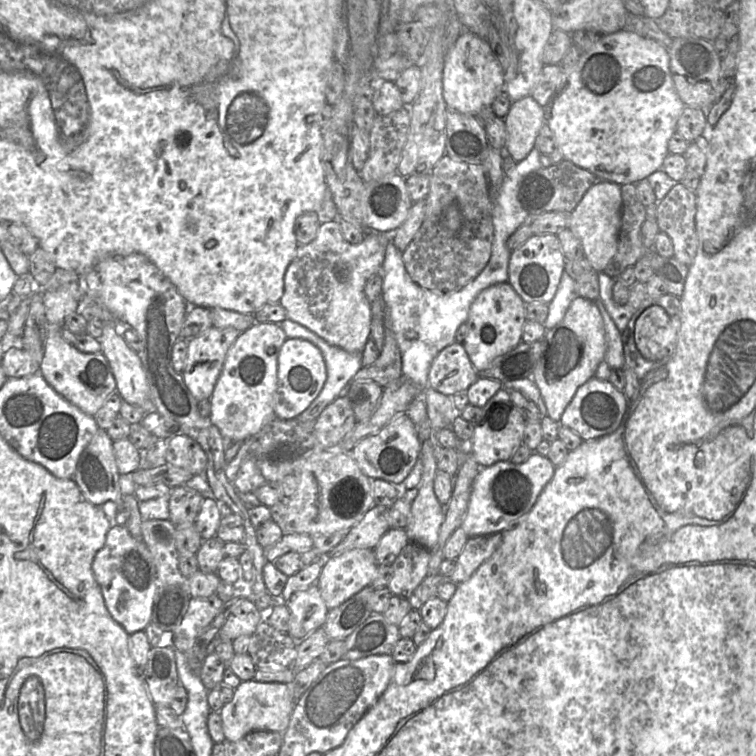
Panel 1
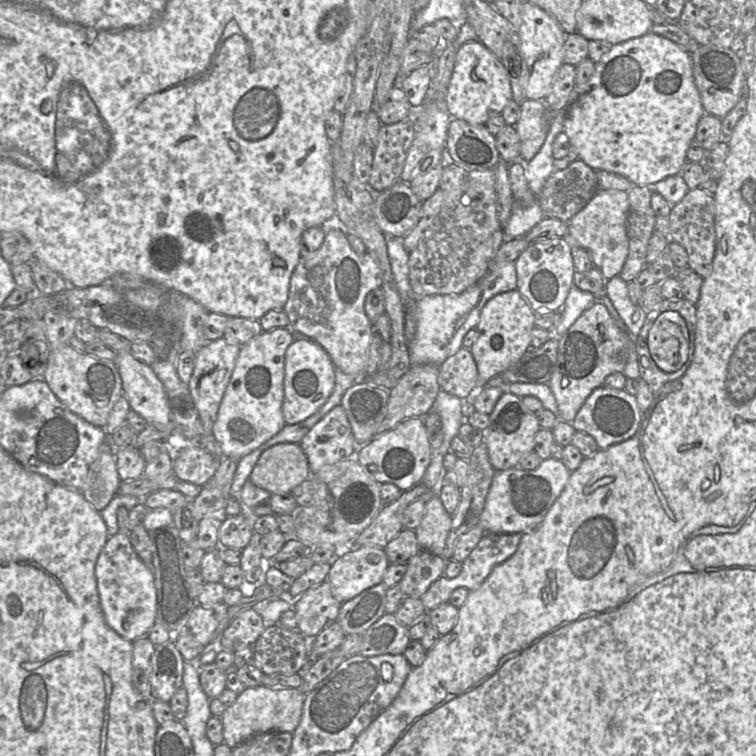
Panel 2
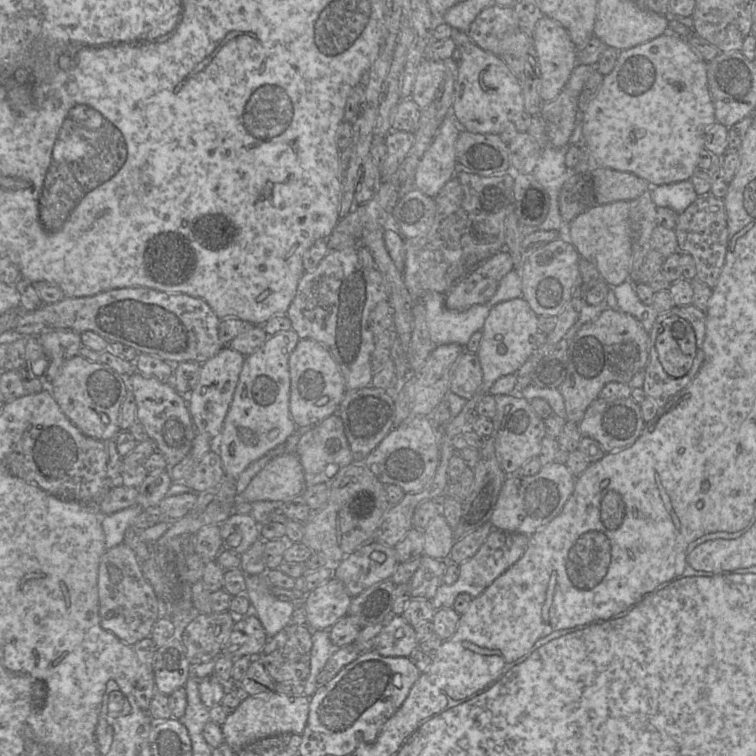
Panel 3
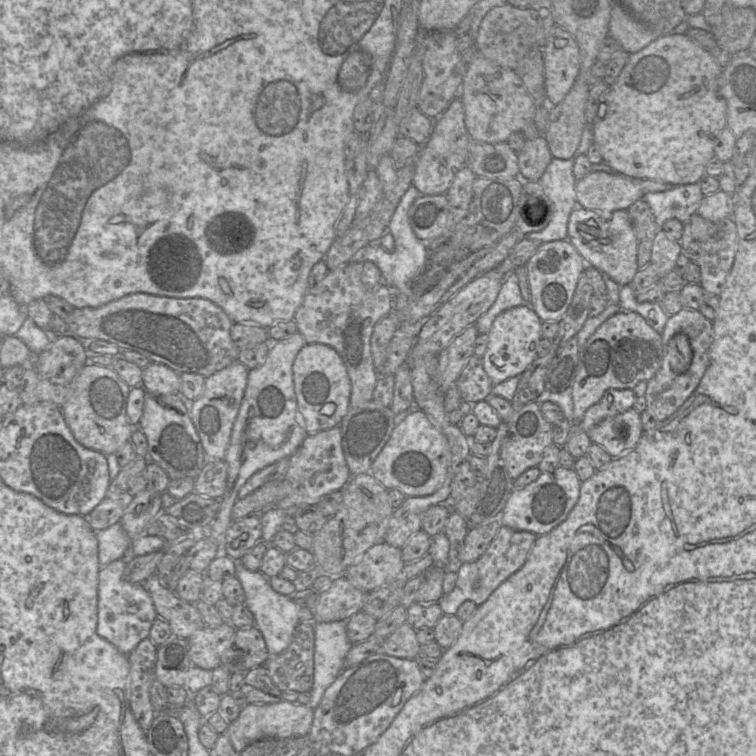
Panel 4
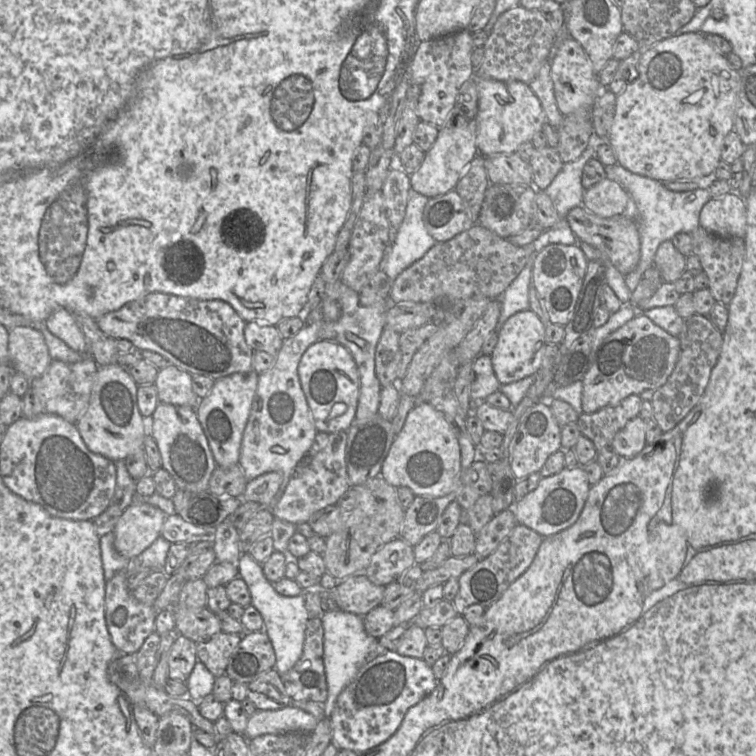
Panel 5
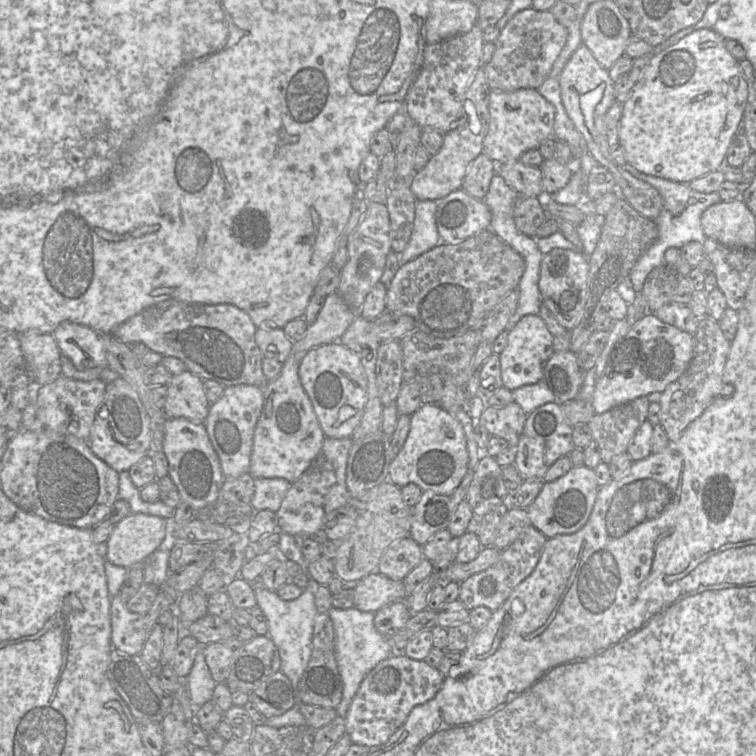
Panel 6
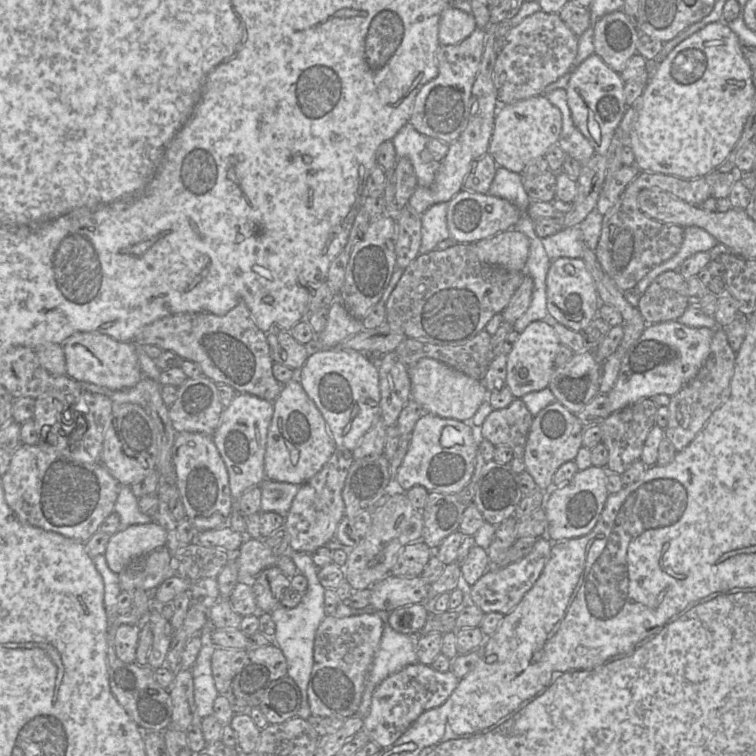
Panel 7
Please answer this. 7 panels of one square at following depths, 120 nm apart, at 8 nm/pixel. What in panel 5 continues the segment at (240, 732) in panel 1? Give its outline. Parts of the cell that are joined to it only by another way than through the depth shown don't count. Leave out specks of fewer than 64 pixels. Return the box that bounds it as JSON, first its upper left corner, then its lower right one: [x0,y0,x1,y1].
[243,706,318,740]

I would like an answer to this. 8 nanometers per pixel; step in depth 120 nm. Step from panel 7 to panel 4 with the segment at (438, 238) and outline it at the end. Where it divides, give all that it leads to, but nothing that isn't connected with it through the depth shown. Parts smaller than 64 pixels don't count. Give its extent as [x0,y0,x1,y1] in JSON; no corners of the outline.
[351,185,428,299]

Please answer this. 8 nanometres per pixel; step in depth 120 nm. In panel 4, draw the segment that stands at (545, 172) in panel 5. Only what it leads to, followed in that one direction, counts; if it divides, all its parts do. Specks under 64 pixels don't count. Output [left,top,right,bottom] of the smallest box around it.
[517,136,553,181]

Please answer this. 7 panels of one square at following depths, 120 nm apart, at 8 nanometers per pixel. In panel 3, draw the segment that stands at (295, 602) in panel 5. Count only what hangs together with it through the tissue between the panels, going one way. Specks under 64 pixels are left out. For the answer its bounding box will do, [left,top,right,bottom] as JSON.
[245,573,302,638]

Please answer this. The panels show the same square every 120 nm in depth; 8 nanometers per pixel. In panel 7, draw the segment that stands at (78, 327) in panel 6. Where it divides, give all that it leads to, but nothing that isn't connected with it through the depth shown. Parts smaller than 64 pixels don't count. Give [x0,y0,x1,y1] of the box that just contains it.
[62,332,144,391]

